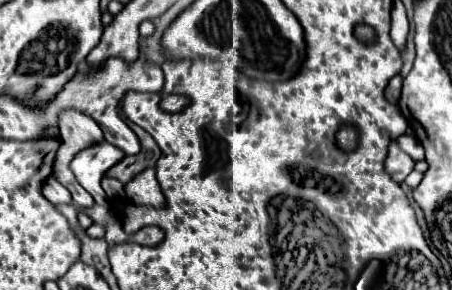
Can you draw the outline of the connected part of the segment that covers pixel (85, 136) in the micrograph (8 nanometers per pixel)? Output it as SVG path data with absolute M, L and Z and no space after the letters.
M68 110L60 114L60 146L54 159L55 178L62 183L72 194L74 202L82 208L92 208L94 200L80 184L76 184L76 178L70 170L70 162L76 156L76 152L82 152L84 148L90 148L94 144L104 142L104 134L100 126L82 112Z

